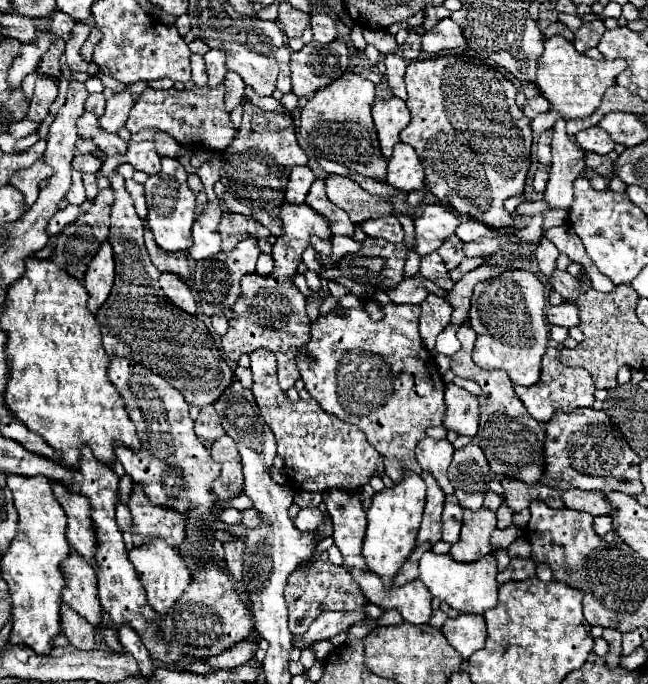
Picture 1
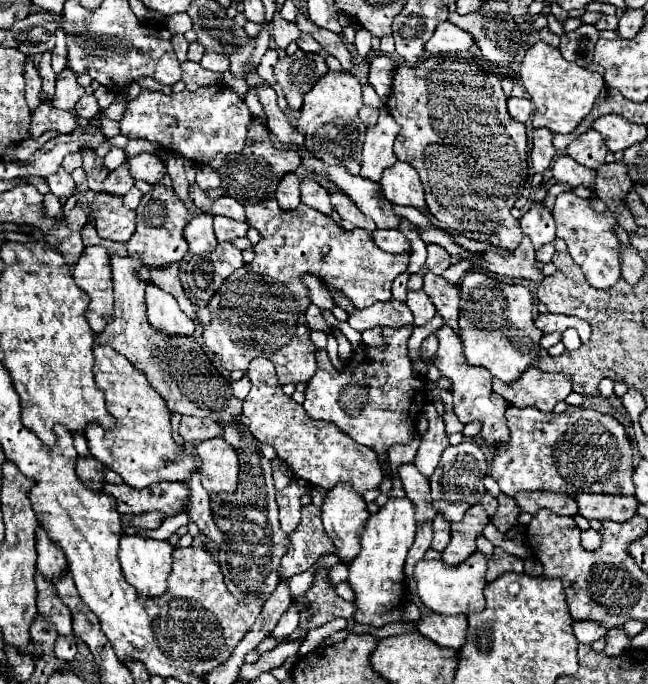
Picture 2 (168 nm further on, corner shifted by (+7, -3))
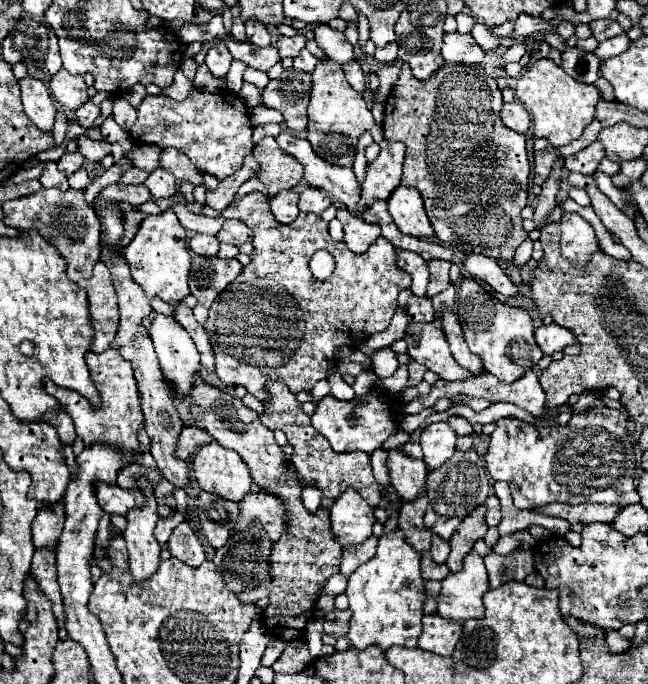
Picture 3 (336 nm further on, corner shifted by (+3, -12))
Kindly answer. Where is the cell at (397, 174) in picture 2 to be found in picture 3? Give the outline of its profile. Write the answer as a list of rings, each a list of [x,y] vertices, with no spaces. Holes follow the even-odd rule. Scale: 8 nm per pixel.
[[[399,186],[389,196],[387,202],[389,202],[389,214],[393,216],[393,222],[399,226],[399,230],[419,238],[429,238],[435,234],[425,214],[425,206],[423,206],[423,198],[419,196],[419,190],[409,186]]]

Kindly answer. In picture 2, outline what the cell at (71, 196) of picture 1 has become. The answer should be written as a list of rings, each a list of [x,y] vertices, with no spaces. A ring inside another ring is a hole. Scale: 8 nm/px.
[[[61,167],[57,169],[57,173],[49,175],[45,181],[49,185],[49,191],[53,195],[57,195],[57,197],[71,197],[75,193],[75,181],[73,181],[73,177],[67,171],[63,171]]]

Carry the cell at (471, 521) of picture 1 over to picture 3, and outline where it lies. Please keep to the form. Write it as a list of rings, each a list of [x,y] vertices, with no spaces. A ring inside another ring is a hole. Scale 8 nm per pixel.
[[[481,504],[475,508],[455,530],[451,536],[451,554],[447,558],[447,566],[451,572],[459,572],[463,566],[463,558],[473,550],[473,544],[487,534],[487,522],[485,522],[485,506]]]

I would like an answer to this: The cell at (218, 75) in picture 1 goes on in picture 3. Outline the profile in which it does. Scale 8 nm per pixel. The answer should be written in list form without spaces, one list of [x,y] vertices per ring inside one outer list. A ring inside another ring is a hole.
[[[215,44],[211,46],[211,50],[207,52],[207,58],[205,58],[205,64],[209,66],[211,74],[215,78],[225,78],[227,72],[229,72],[229,66],[233,62],[233,56],[231,52],[227,50],[225,44]]]

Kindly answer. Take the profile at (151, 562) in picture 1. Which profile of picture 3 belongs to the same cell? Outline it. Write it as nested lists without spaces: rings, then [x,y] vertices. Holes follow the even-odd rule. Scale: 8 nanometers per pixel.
[[[141,478],[139,490],[145,494],[145,508],[135,508],[127,514],[129,526],[123,532],[129,550],[129,572],[137,582],[151,578],[161,562],[161,544],[153,536],[153,526],[159,518],[153,488]]]

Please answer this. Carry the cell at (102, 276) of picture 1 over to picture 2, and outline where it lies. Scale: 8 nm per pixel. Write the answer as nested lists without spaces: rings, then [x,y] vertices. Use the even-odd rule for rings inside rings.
[[[87,247],[73,267],[73,279],[91,297],[91,305],[85,317],[93,333],[99,335],[113,317],[113,281],[105,247]]]

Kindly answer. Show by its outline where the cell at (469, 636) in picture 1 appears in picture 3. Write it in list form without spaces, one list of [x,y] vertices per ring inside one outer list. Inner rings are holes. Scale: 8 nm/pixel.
[[[439,614],[423,616],[423,632],[419,636],[419,648],[435,652],[439,656],[453,656],[455,644],[459,642],[463,626],[441,618]]]

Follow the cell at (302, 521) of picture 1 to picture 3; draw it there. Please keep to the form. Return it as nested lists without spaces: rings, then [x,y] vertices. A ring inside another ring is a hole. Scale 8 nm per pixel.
[[[247,494],[243,498],[241,518],[235,530],[243,530],[253,516],[257,516],[263,528],[269,532],[269,538],[275,542],[287,530],[287,508],[279,496],[273,494]]]

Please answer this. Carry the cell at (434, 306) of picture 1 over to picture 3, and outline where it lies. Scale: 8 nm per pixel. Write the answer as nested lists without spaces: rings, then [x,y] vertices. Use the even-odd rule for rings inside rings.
[[[411,296],[407,302],[407,314],[411,316],[411,322],[433,322],[433,306],[431,298],[427,296]]]

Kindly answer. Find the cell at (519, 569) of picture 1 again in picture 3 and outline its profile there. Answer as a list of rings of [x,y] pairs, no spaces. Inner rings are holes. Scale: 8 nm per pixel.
[[[491,552],[485,558],[485,566],[489,572],[489,586],[491,588],[499,588],[505,582],[517,580],[523,582],[527,574],[531,574],[533,568],[533,554],[531,552],[513,552],[509,556],[501,556]]]

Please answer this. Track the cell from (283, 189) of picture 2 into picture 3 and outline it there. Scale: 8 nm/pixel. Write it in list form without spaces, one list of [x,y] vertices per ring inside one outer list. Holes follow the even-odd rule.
[[[283,190],[269,200],[271,212],[281,224],[291,224],[297,218],[299,214],[297,202],[299,202],[299,194],[295,190]]]

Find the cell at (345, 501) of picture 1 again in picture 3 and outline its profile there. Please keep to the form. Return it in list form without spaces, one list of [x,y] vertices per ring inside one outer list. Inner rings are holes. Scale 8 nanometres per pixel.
[[[347,488],[331,506],[331,530],[335,540],[343,546],[361,546],[373,536],[373,508],[359,496],[357,490]]]

